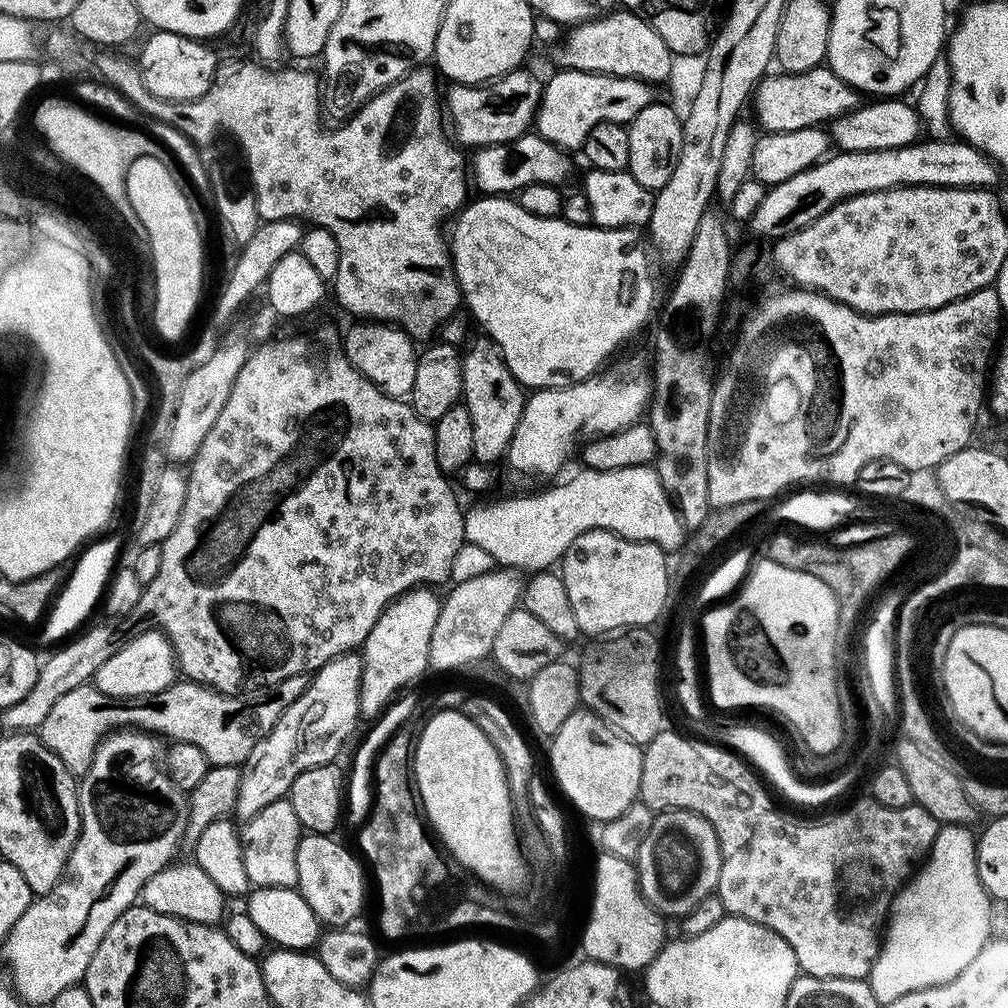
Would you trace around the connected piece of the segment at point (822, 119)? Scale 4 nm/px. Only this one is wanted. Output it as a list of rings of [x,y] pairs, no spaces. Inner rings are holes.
[[[827,66],[811,68],[805,72],[785,72],[775,74],[776,76],[772,75],[765,75],[764,79],[756,85],[754,93],[754,104],[756,100],[756,117],[754,120],[765,133],[793,132],[803,128],[824,126],[857,107],[858,93],[856,89],[851,88],[842,78],[838,78],[838,74],[834,74],[832,69]]]

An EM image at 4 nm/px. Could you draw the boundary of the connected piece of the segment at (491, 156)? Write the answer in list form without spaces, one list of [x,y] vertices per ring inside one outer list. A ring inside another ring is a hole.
[[[538,134],[519,136],[509,145],[492,144],[489,148],[475,149],[470,156],[470,180],[475,191],[477,188],[477,193],[489,196],[516,194],[532,184],[560,186],[572,172],[568,156],[569,153],[565,149],[557,148]]]

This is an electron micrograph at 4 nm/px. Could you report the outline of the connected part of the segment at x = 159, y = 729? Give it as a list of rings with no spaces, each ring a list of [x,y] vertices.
[[[294,674],[273,688],[255,694],[227,696],[215,692],[207,684],[197,684],[184,678],[158,694],[134,698],[114,698],[110,694],[102,694],[95,683],[89,682],[70,690],[70,694],[62,694],[62,698],[54,702],[38,735],[40,741],[58,754],[58,758],[62,758],[62,762],[77,778],[90,770],[96,747],[104,737],[121,730],[151,732],[177,744],[198,746],[198,750],[206,754],[209,765],[240,766],[247,761],[254,746],[258,746],[258,742],[262,742],[262,738],[274,730],[284,711],[308,689],[308,682],[307,675]]]

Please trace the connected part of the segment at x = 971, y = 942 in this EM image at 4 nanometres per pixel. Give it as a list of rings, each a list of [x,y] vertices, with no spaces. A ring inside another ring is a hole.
[[[962,824],[943,825],[926,859],[892,899],[880,953],[866,978],[881,1006],[902,994],[950,982],[978,958],[978,950],[993,935],[994,900],[978,878],[977,837],[971,831]]]

